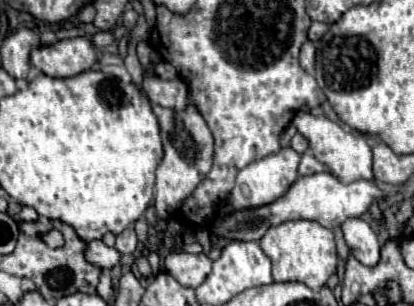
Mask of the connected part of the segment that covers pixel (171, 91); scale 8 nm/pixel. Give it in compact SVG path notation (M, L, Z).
M156 73L144 75L144 93L152 103L158 103L160 107L168 107L172 111L184 111L192 105L192 99L188 97L186 83L180 79L164 81Z

